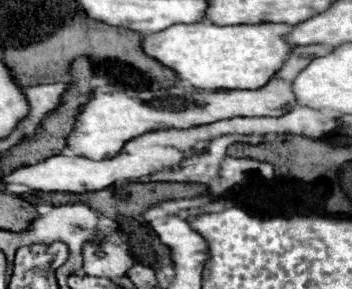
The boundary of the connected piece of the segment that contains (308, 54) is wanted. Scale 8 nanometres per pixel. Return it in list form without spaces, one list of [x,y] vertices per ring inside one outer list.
[[[295,46],[289,60],[273,76],[269,84],[259,90],[199,90],[173,86],[169,90],[143,90],[129,92],[123,86],[101,86],[93,90],[91,100],[83,106],[77,118],[75,130],[67,138],[67,148],[75,154],[87,156],[91,160],[103,160],[117,156],[127,140],[143,136],[143,132],[153,132],[159,128],[193,128],[195,124],[213,124],[215,120],[227,120],[235,116],[283,116],[295,106],[295,94],[291,92],[291,80],[307,68],[315,56],[325,56],[331,52],[329,46]]]

